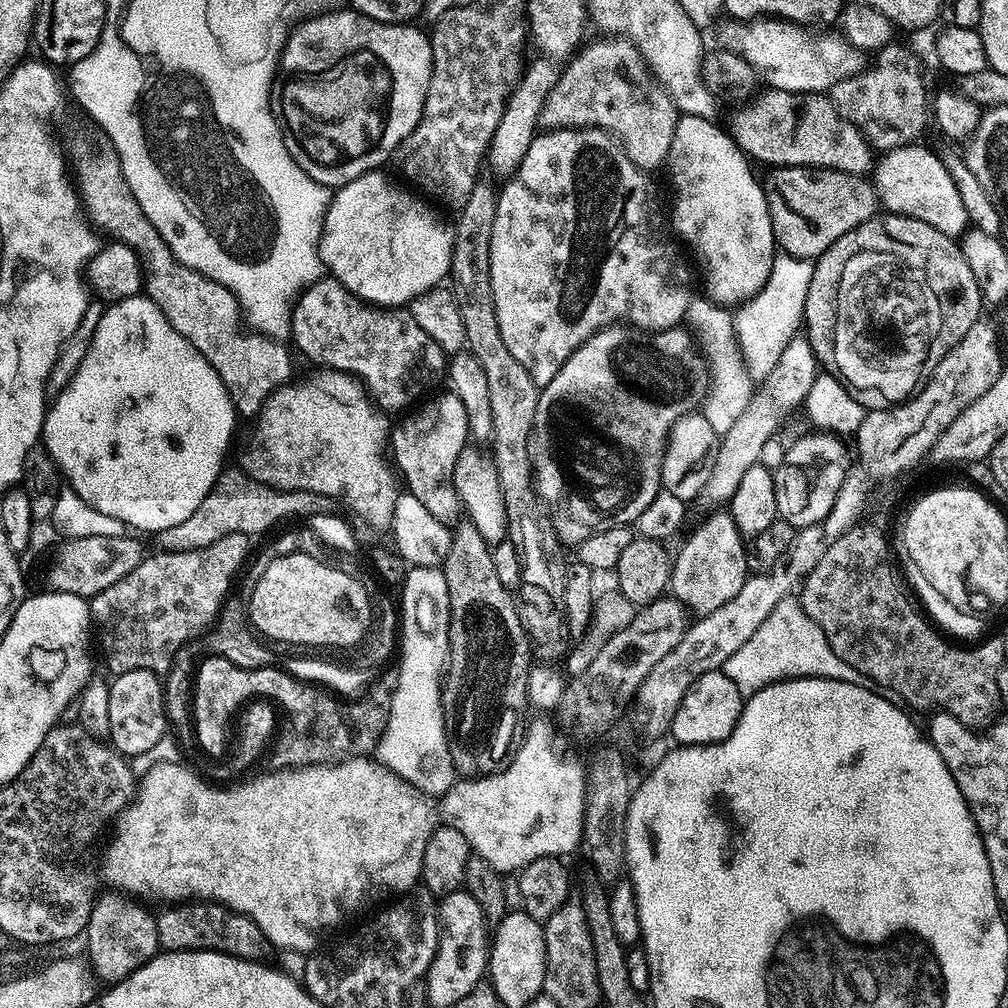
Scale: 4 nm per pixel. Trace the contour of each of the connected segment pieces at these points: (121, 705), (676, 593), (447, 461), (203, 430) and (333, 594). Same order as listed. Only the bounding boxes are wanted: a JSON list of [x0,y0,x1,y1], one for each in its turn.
[[107,670,170,758],[671,511,750,614],[390,392,470,522],[42,294,236,534],[246,552,374,650]]

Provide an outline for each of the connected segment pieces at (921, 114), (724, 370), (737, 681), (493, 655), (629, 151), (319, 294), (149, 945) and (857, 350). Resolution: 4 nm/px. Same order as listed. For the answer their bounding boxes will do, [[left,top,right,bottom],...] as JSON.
[[830,46,930,150],[686,298,752,433],[722,595,870,698],[442,519,534,777],[540,38,678,170],[290,278,446,414],[86,890,161,985],[802,214,982,410]]

